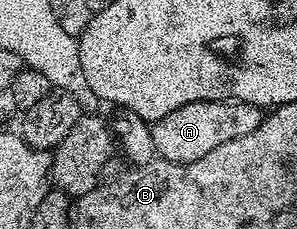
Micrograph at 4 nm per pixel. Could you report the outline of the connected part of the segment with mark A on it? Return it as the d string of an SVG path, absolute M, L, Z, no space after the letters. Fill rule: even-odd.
M198 101L185 103L185 107L177 107L151 125L153 147L162 160L181 163L193 163L193 159L201 159L201 155L209 155L213 147L221 147L221 143L229 143L229 139L241 139L241 135L249 135L249 131L257 131L263 121L264 110L253 103L244 101Z

